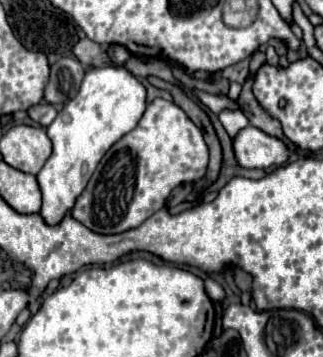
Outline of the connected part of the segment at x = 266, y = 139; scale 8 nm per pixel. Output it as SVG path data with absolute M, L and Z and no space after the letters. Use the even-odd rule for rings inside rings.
M251 125L235 135L233 149L237 163L245 169L267 169L267 167L283 165L289 155L283 141Z

